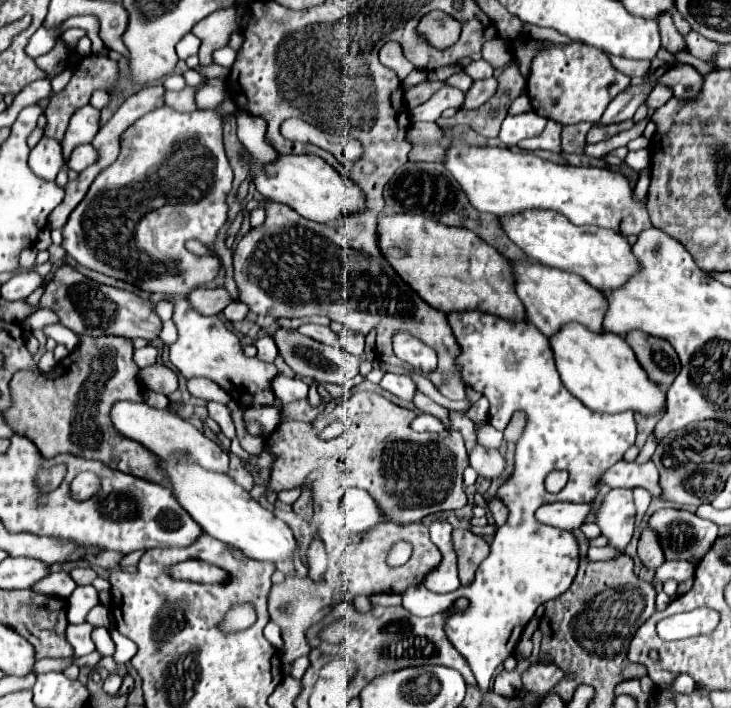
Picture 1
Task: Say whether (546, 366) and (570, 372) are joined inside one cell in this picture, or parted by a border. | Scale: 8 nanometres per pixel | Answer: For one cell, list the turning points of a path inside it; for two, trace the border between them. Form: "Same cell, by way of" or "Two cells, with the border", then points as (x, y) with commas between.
Two cells, with the border (549, 338), (549, 346), (553, 351), (553, 358), (556, 360), (556, 367), (564, 387), (588, 409), (598, 413), (607, 413)

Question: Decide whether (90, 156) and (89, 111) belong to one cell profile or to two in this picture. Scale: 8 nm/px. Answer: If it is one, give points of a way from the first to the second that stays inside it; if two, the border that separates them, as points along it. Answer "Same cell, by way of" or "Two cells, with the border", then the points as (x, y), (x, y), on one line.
Two cells, with the border (66, 163), (70, 160), (72, 151), (78, 145), (91, 143)

